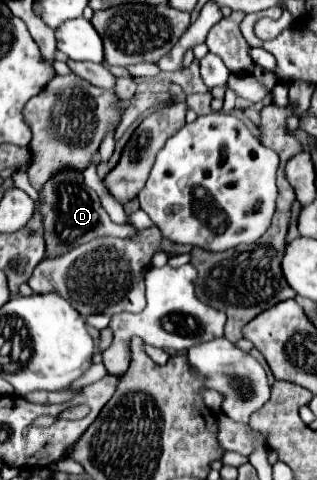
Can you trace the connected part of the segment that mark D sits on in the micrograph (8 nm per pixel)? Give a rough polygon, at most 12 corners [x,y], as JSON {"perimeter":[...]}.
{"perimeter":[[61,169],[39,191],[45,257],[95,237],[129,239],[83,173]]}

